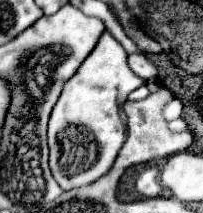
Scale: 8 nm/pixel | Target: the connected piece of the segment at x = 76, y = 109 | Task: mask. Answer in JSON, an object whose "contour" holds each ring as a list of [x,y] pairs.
{"contour":[[[105,31],[91,55],[65,83],[49,119],[49,165],[61,189],[69,191],[89,185],[113,167],[117,153],[127,139],[123,103],[127,101],[127,95],[141,85],[145,85],[145,81],[129,69],[127,53],[121,43]]]}

